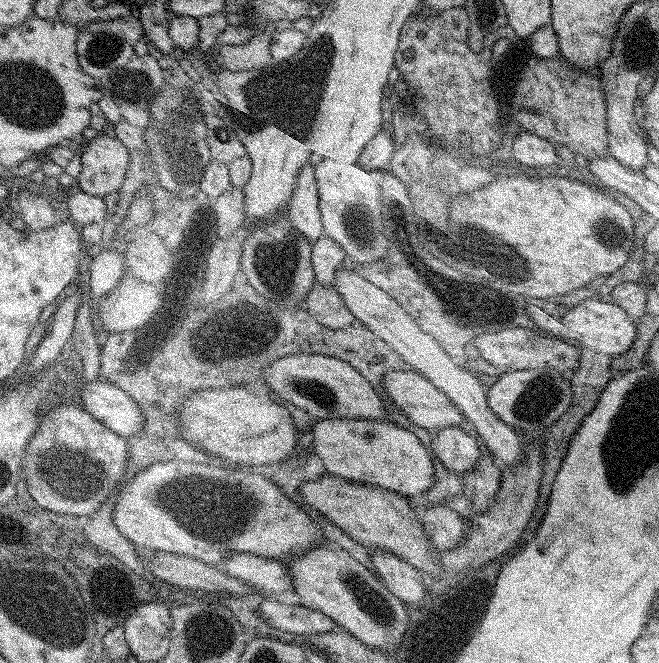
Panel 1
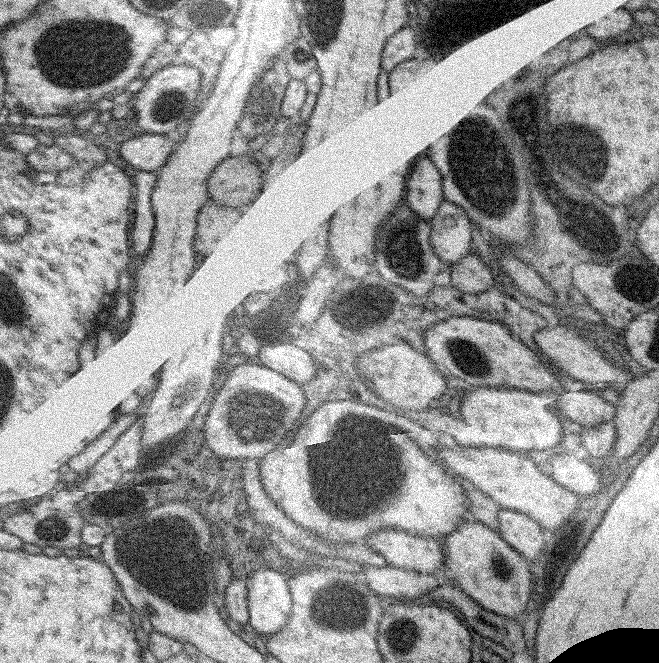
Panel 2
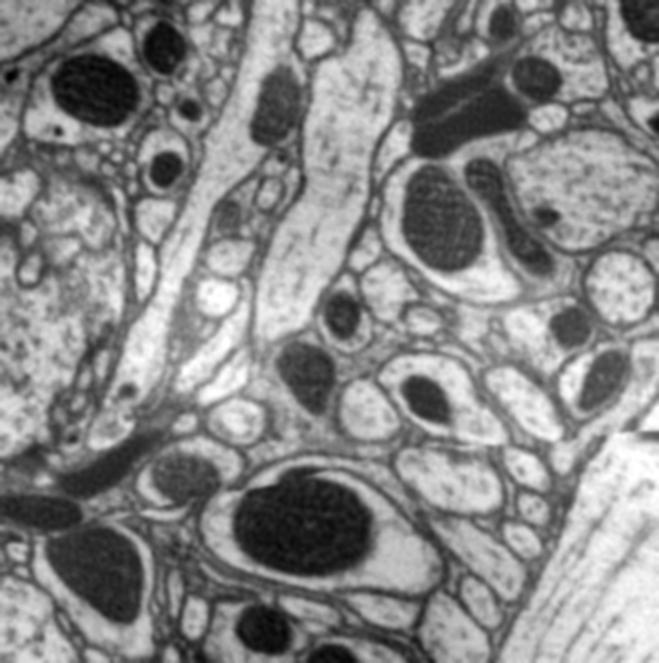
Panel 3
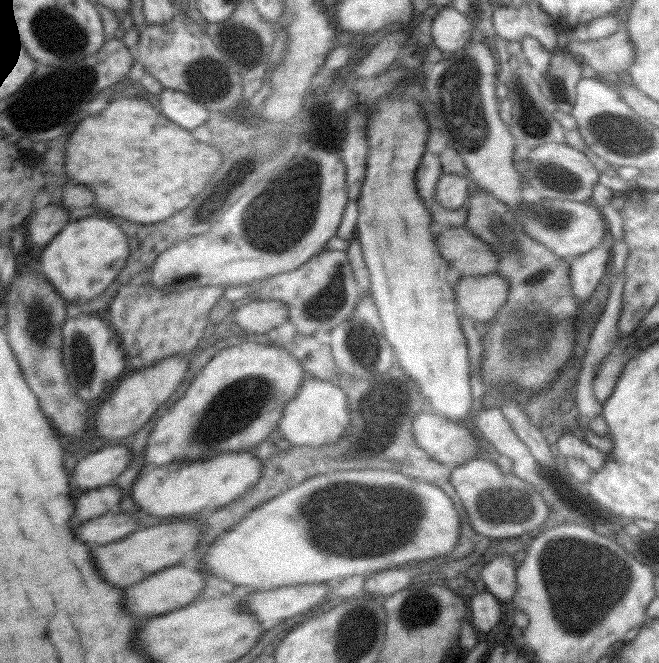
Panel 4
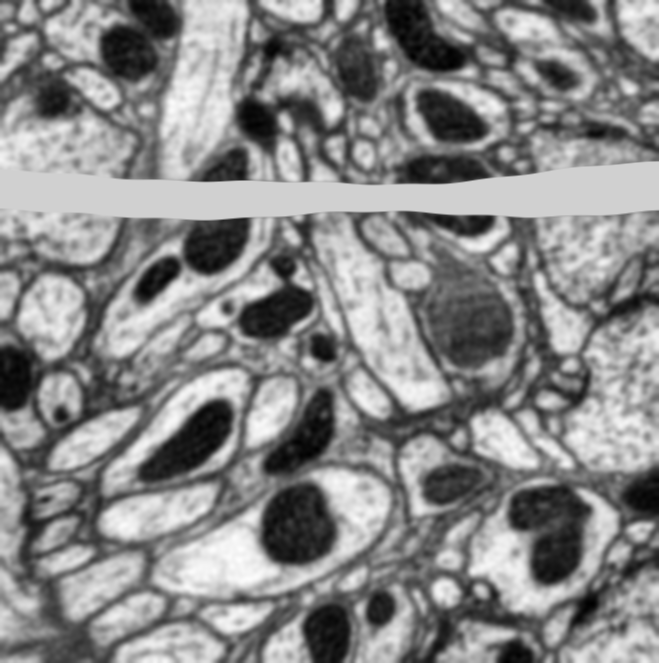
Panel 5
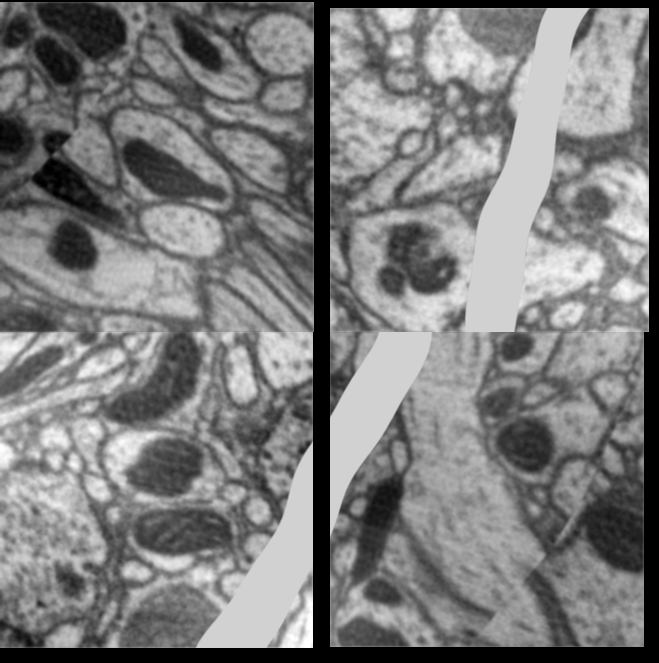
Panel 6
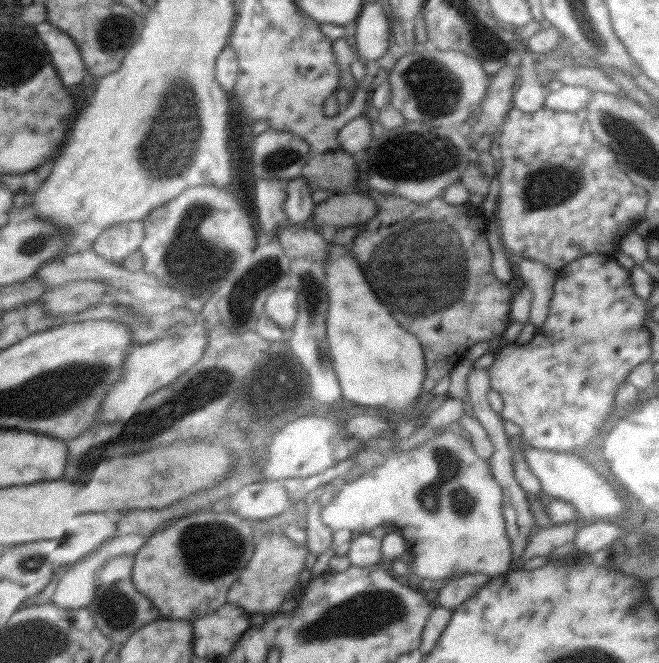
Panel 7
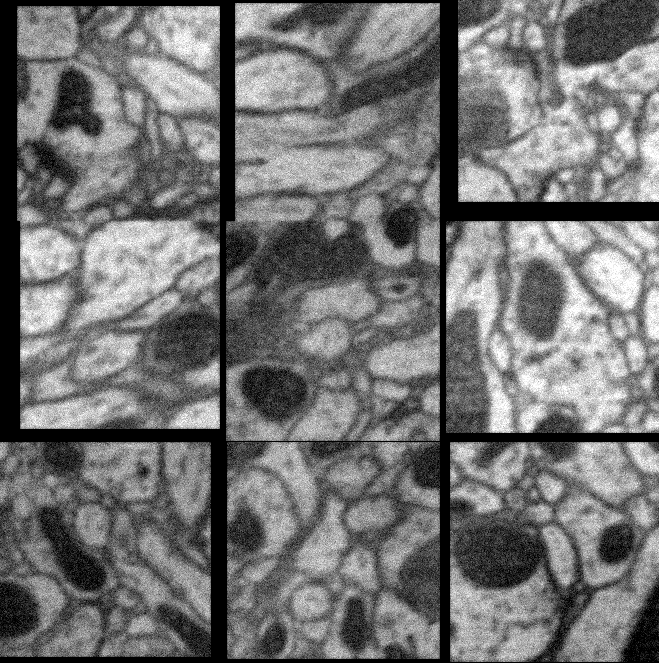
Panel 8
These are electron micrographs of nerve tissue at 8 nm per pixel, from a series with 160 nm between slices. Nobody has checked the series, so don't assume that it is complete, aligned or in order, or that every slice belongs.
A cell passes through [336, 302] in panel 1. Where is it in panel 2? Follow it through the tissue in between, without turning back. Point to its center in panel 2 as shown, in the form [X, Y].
[469, 275]

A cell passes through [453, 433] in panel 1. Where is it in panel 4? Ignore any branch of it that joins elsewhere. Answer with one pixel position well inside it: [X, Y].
[98, 469]

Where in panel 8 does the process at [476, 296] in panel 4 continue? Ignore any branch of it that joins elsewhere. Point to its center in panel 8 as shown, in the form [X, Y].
[364, 515]

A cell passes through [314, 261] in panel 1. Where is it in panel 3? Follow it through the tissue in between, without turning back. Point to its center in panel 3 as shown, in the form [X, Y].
[386, 293]

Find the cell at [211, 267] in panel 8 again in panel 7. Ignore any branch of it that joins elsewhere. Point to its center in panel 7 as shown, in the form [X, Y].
[125, 238]

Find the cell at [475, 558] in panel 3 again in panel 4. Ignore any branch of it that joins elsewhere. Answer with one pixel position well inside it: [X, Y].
[124, 562]

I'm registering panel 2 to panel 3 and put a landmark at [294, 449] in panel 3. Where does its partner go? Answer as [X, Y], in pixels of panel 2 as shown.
[362, 396]

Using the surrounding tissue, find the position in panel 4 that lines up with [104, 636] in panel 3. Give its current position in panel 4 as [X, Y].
[579, 662]

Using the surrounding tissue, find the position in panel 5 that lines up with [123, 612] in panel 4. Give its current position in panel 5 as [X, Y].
[127, 633]

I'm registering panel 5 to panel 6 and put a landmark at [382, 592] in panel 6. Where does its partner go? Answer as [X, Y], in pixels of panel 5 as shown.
[258, 260]

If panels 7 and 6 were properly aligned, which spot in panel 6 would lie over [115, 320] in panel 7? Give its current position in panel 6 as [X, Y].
[142, 113]

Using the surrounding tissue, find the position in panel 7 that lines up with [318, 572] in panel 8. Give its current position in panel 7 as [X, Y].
[277, 267]

